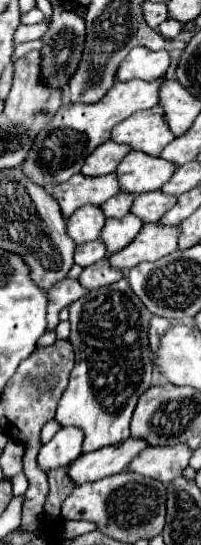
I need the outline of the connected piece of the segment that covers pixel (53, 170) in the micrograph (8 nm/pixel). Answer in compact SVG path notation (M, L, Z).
M163 78L155 82L143 82L143 80L129 80L129 82L117 82L103 100L95 104L71 104L65 102L59 112L51 118L51 124L35 136L31 152L27 160L23 160L23 174L39 184L39 186L49 186L49 184L61 184L69 180L73 174L81 172L81 166L85 158L103 142L109 140L111 128L117 126L121 120L131 116L137 110L153 108L159 104L159 86L163 84Z

